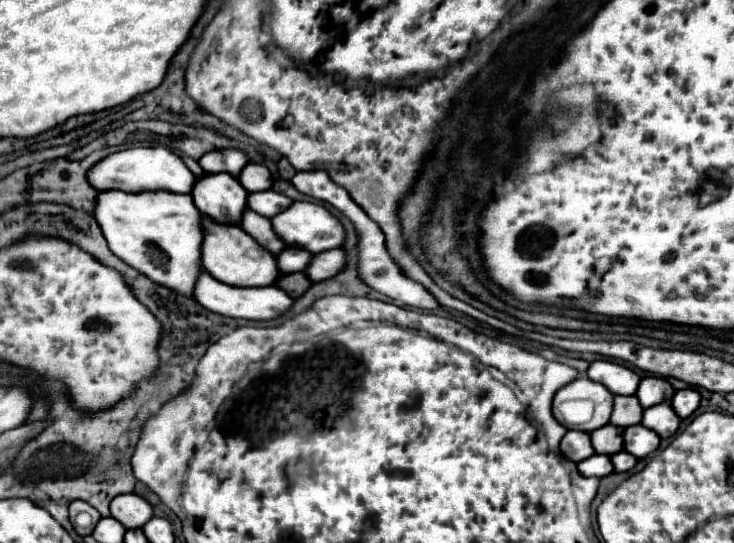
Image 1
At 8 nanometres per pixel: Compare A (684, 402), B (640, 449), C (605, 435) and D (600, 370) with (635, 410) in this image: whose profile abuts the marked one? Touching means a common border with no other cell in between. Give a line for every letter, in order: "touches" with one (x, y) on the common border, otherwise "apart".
A: apart
B: touches (632, 425)
C: touches (616, 425)
D: touches (624, 395)

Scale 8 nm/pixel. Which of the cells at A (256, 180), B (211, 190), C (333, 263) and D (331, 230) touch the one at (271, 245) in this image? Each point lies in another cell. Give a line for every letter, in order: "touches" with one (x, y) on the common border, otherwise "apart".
A: apart
B: touches (241, 215)
C: apart
D: touches (276, 233)

